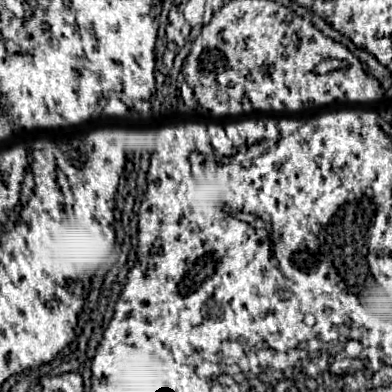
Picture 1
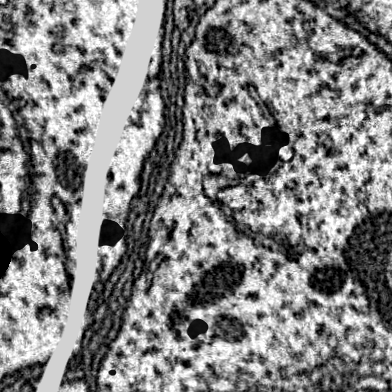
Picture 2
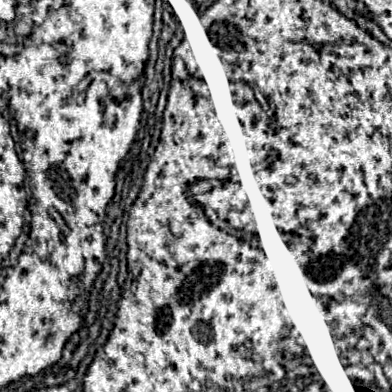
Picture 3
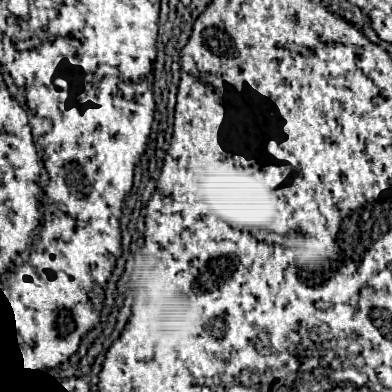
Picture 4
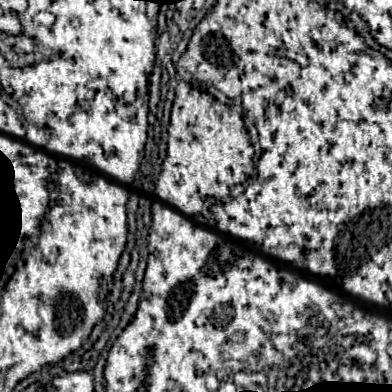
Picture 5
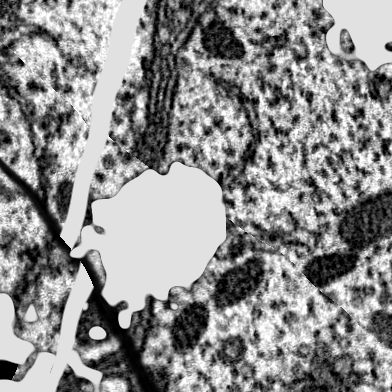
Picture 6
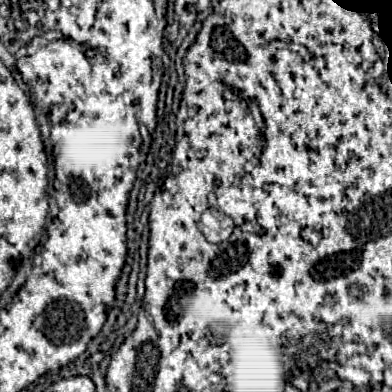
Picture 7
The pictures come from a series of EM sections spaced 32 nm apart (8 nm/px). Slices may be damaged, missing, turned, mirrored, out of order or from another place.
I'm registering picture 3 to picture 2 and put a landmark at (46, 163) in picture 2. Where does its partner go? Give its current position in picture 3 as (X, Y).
(38, 172)

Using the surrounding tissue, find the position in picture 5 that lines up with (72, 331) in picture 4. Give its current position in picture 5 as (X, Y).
(76, 323)

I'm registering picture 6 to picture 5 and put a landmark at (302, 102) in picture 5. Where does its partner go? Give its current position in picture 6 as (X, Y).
(300, 91)

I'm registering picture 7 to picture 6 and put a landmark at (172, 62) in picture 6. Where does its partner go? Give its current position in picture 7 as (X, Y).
(178, 62)

